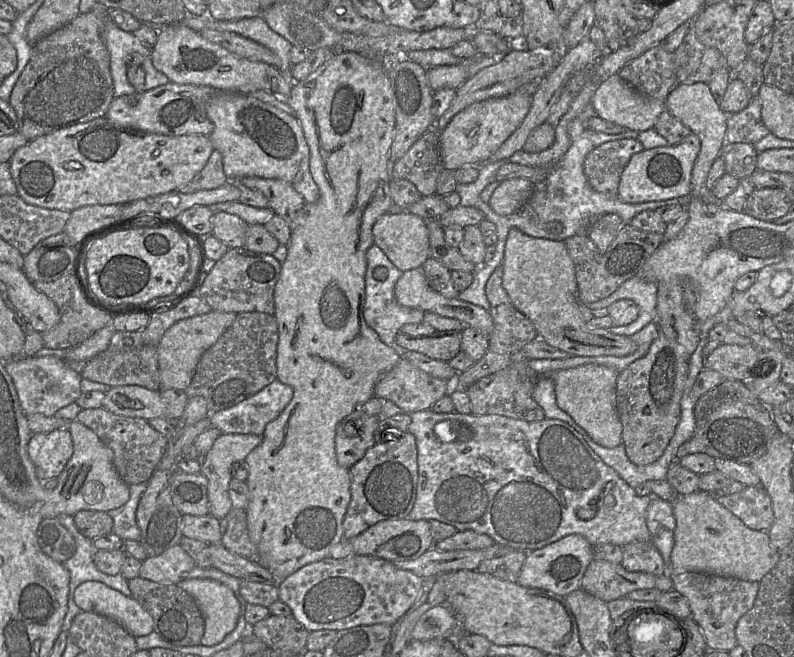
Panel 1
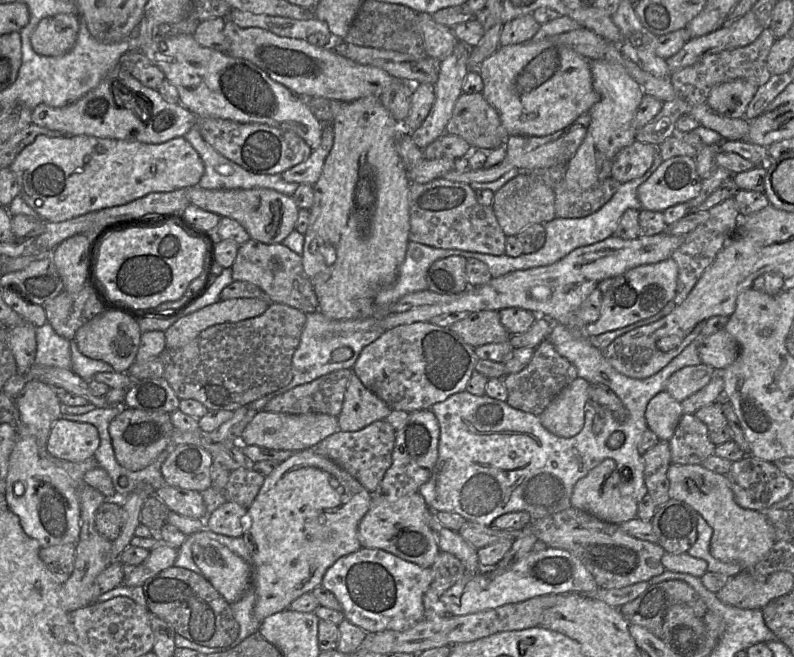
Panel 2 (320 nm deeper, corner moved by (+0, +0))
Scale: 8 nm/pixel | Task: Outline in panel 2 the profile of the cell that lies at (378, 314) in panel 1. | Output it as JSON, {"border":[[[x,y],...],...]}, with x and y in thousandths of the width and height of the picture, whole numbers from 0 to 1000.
{"border":[[[515,367],[509,396],[501,409],[496,431],[476,440],[471,449],[475,470],[477,473],[486,470],[513,447],[538,441],[537,419],[543,402],[553,394],[571,388],[589,394],[597,388],[597,384],[547,377]]]}

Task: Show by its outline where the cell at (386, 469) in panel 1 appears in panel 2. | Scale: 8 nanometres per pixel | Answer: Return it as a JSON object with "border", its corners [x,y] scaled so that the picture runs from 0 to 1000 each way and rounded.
{"border":[[[543,623],[516,627],[509,648],[499,654],[497,677],[494,688],[494,706],[486,717],[477,738],[476,750],[470,752],[506,756],[526,749],[529,741],[540,731],[550,702],[553,661],[553,645],[548,630],[543,626]]]}

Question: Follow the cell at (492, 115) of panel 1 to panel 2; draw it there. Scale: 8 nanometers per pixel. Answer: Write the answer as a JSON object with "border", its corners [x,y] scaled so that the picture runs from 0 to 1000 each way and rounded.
{"border":[[[694,61],[665,62],[630,70],[601,104],[607,122],[607,145],[628,174],[640,207],[686,207],[708,198],[725,184],[752,155],[746,128],[743,93],[707,67]]]}

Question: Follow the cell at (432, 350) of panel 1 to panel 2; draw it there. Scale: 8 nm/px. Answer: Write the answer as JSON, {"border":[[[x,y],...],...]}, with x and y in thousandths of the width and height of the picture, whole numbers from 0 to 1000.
{"border":[[[628,473],[593,475],[565,499],[597,530],[628,522],[644,513],[630,489]]]}

